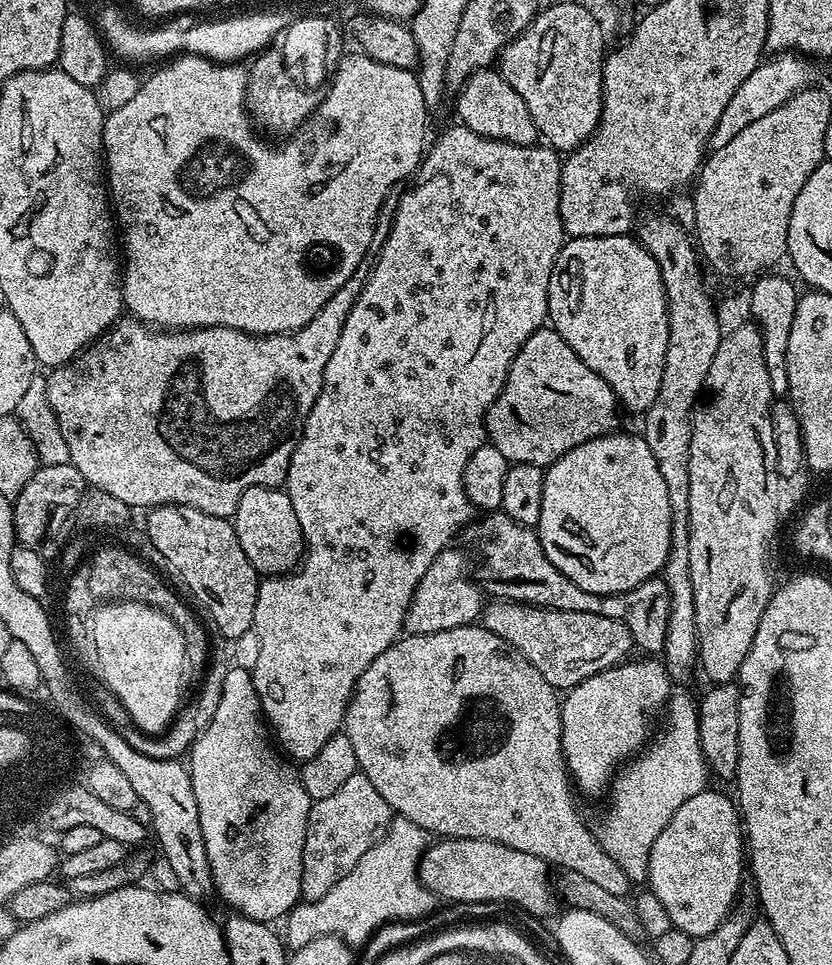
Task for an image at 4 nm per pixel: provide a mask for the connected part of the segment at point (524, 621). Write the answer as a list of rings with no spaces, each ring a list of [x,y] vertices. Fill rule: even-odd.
[[[493,599],[491,602],[485,603],[482,609],[482,627],[490,630],[494,634],[498,634],[498,638],[505,640],[514,650],[518,650],[518,654],[522,654],[522,658],[526,658],[526,662],[530,662],[530,666],[534,666],[534,670],[538,670],[538,674],[542,674],[542,678],[546,678],[546,682],[550,682],[550,686],[557,690],[567,690],[576,688],[585,680],[594,674],[598,674],[607,668],[615,668],[629,655],[628,651],[633,651],[634,645],[632,635],[626,626],[622,626],[622,622],[614,622],[614,618],[602,618],[602,614],[582,614],[574,610],[558,610],[557,608],[537,608],[535,604],[521,604],[514,600]]]

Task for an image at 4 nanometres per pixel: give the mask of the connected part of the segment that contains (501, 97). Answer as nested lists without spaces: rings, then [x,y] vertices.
[[[483,68],[469,76],[466,83],[455,93],[456,116],[461,125],[474,134],[482,134],[491,140],[510,142],[514,146],[530,146],[541,139],[539,130],[534,126],[534,118],[530,118],[530,110],[526,102],[522,102],[522,94],[506,82],[499,71]]]

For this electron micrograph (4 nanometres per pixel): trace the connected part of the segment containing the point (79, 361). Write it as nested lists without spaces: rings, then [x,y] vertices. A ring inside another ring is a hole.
[[[361,266],[356,274],[337,290],[334,298],[330,298],[330,302],[326,302],[326,306],[322,306],[322,310],[318,310],[318,314],[314,314],[310,322],[306,322],[306,326],[293,332],[255,336],[249,332],[222,326],[157,330],[135,318],[117,320],[83,352],[68,363],[61,364],[59,368],[51,369],[46,376],[46,398],[50,398],[50,410],[54,410],[58,426],[62,426],[62,438],[66,438],[66,446],[70,450],[70,463],[78,470],[78,474],[82,474],[85,485],[112,494],[119,501],[128,504],[132,510],[151,510],[163,504],[181,504],[194,510],[202,510],[202,514],[214,514],[225,518],[235,517],[238,498],[242,498],[246,490],[254,486],[280,488],[288,479],[288,467],[298,433],[304,427],[304,420],[310,414],[322,390],[326,362],[330,362],[330,354],[334,354],[334,346],[338,346],[338,334],[342,326],[346,326],[346,314],[350,314],[367,276],[368,268]]]

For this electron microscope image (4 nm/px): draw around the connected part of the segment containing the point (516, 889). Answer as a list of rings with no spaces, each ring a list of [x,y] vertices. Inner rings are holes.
[[[440,838],[429,843],[424,857],[420,859],[419,878],[441,901],[517,904],[522,911],[540,916],[544,912],[544,903],[554,896],[553,885],[552,888],[548,885],[548,871],[550,865],[547,860],[526,854],[526,850],[514,850],[489,840]]]

